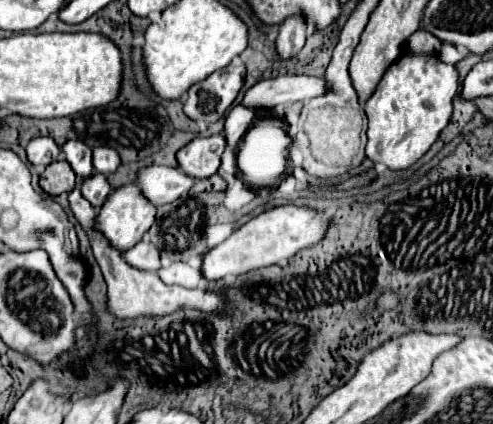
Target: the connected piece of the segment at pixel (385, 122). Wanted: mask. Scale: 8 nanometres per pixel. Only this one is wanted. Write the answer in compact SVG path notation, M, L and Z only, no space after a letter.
M400 56L382 76L374 94L368 98L364 110L368 116L368 144L366 156L376 164L382 162L390 170L408 170L416 164L436 142L438 134L446 128L452 116L452 98L458 90L458 72L454 66L444 64L438 56Z

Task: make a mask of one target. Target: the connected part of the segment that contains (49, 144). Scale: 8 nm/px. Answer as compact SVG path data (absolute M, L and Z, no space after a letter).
M40 136L30 140L30 144L26 146L26 156L30 164L44 168L54 160L58 160L60 148L54 144L54 140L50 140L50 136Z

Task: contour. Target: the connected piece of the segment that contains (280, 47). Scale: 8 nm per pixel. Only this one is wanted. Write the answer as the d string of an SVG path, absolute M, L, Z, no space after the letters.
M288 18L286 22L282 22L280 26L280 32L278 32L278 38L276 38L276 52L282 60L290 60L294 58L304 42L306 42L306 34L308 34L308 28L306 28L306 22L300 20L300 18Z

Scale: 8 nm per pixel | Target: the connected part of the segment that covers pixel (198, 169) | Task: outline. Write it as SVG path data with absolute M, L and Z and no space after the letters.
M222 134L196 138L184 146L176 158L180 168L192 178L208 178L220 168L220 158L226 150L226 138Z

